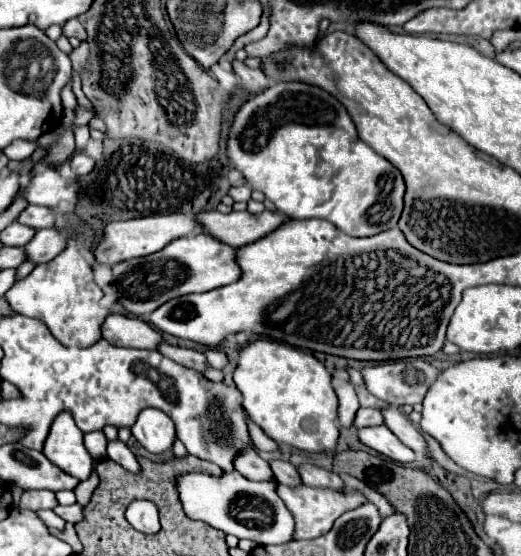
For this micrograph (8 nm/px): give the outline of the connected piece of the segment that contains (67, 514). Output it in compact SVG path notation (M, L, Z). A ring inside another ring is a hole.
M59 506L59 514L65 522L75 524L77 520L81 520L81 506L65 506L65 508Z

